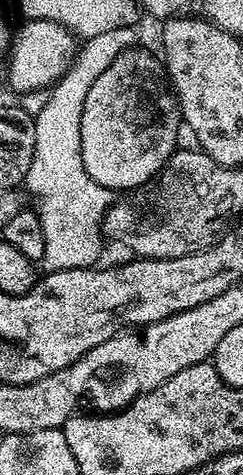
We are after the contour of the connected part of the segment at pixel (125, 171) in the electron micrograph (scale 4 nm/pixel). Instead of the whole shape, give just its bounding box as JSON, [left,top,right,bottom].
[80,48,178,191]

